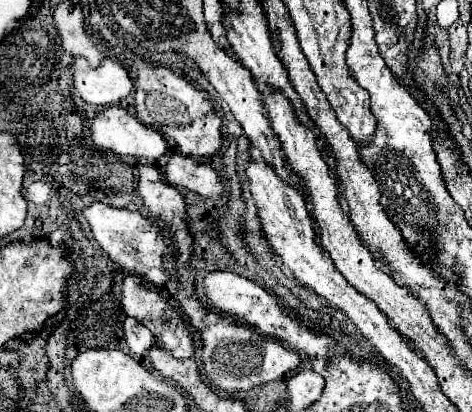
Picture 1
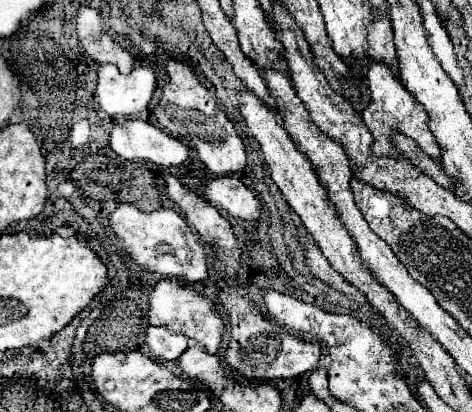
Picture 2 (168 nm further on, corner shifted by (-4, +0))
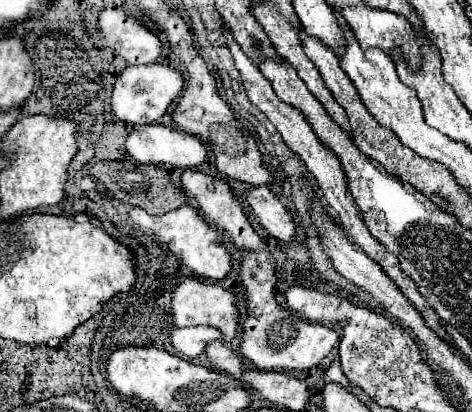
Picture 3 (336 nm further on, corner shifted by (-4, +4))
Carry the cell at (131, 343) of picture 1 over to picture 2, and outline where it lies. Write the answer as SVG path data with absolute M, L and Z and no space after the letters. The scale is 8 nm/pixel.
M151 324L147 326L143 342L143 346L147 346L151 356L155 356L155 360L159 362L177 360L189 346L189 340L183 334L173 334L165 328L155 328Z

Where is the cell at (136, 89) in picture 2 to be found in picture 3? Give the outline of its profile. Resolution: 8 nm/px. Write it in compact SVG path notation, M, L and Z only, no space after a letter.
M147 64L147 66L129 66L121 72L115 82L111 106L119 120L131 124L155 124L163 114L167 114L171 102L183 88L183 74L165 64Z

